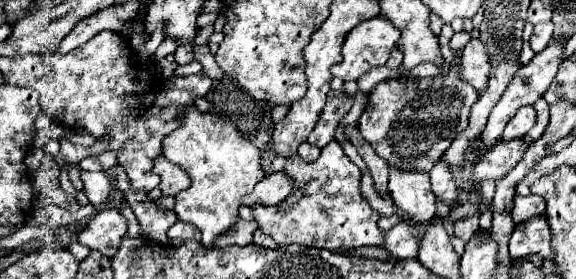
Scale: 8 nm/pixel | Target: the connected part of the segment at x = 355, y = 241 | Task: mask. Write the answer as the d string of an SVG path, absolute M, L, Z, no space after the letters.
M337 141L321 149L321 155L313 163L305 163L299 155L287 159L283 173L293 179L295 189L303 189L303 197L289 207L287 211L277 211L277 205L253 205L253 219L259 229L271 235L277 245L287 247L291 243L305 247L319 247L329 251L363 247L363 245L381 245L383 233L377 227L379 215L369 207L361 195L361 171L349 157L343 153Z

